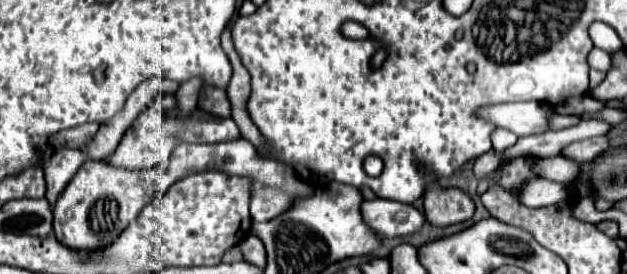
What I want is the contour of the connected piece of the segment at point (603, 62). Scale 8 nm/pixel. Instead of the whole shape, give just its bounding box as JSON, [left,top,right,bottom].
[588,48,610,72]

